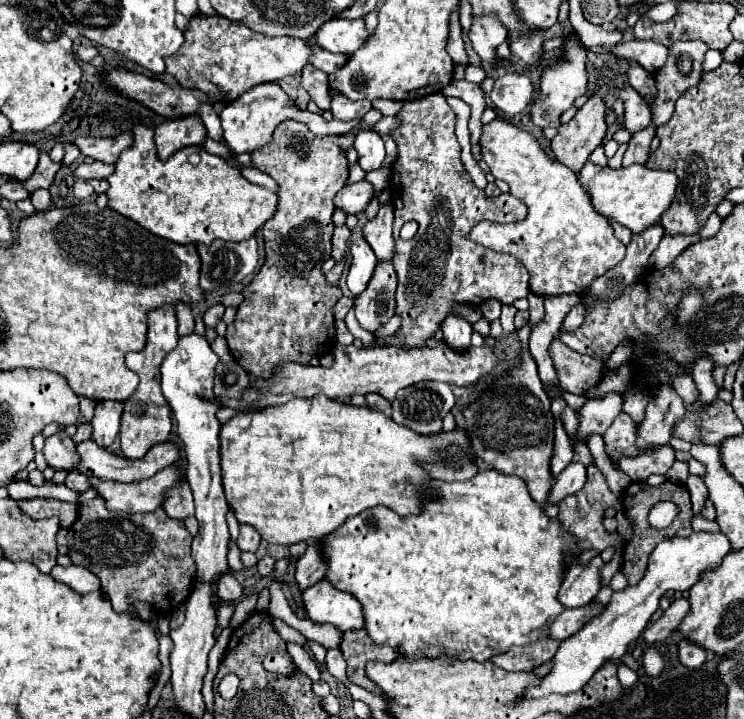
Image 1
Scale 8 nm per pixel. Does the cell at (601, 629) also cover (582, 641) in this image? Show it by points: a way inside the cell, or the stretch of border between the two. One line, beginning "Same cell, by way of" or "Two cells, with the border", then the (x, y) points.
Same cell, by way of (587, 633)

